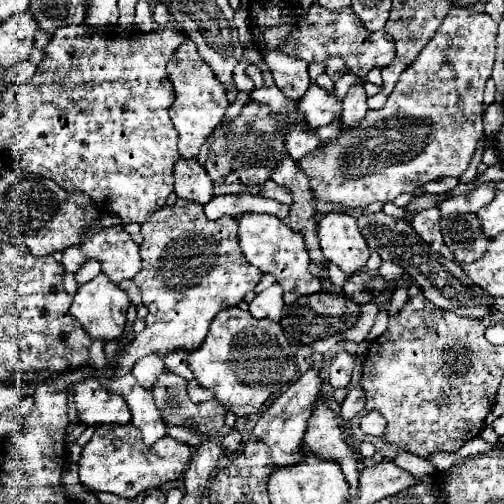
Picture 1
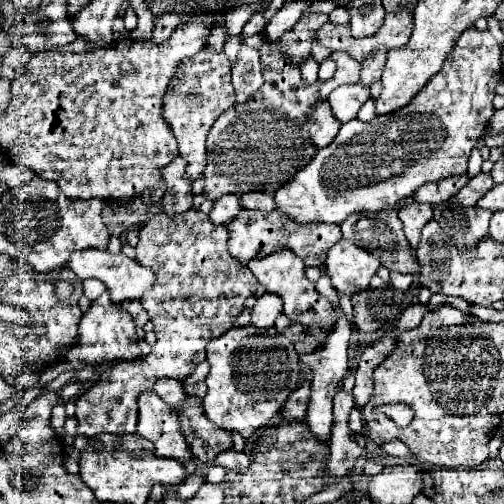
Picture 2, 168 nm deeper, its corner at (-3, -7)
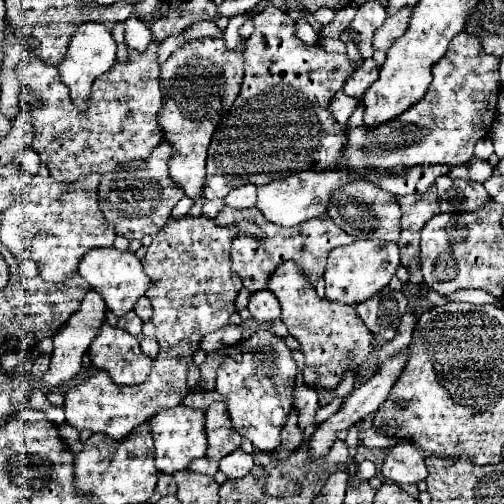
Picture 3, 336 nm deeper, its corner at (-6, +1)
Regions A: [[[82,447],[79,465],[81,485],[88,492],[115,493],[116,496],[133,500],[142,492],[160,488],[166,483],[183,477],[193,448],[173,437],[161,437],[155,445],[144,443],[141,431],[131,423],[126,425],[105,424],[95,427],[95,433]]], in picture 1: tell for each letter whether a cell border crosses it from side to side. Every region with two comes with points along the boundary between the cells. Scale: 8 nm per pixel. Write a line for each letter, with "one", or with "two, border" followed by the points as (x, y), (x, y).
A: one

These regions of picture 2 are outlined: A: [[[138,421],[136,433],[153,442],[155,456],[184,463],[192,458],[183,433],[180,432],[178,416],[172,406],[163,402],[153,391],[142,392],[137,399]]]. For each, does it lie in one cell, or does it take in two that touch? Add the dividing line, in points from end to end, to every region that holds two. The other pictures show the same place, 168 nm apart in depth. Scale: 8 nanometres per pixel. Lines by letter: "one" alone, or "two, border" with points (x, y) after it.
A: one

